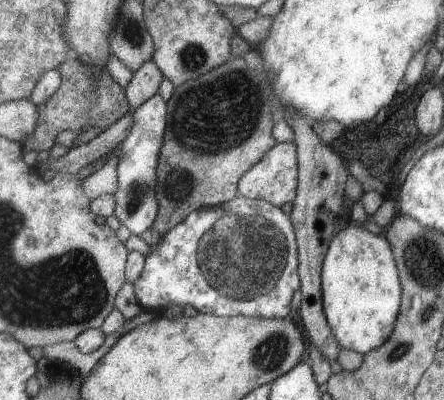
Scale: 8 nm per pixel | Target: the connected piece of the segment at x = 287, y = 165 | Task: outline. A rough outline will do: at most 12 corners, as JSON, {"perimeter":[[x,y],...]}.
{"perimeter":[[276,143],[238,195],[282,206],[298,189],[298,148]]}

